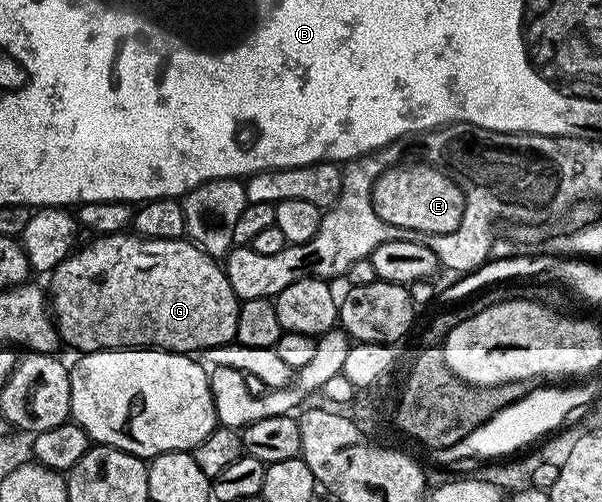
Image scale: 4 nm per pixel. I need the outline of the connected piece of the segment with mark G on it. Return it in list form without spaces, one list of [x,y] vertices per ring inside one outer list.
[[[127,231],[116,232],[113,236],[96,236],[83,248],[77,247],[71,256],[66,257],[50,274],[50,311],[56,322],[56,332],[65,345],[77,348],[77,353],[106,352],[110,348],[163,348],[170,352],[200,354],[205,348],[217,348],[223,344],[231,344],[236,339],[238,326],[238,310],[240,304],[228,281],[223,267],[209,256],[198,245],[188,238],[167,240],[160,237],[146,237],[129,234]]]

